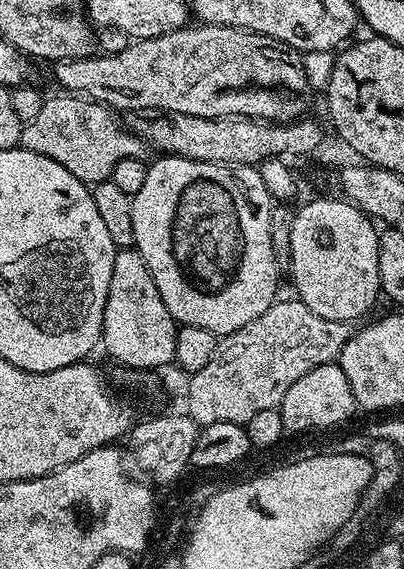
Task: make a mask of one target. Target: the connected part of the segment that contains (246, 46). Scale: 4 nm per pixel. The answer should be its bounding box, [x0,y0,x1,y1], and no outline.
[51,24,310,123]

